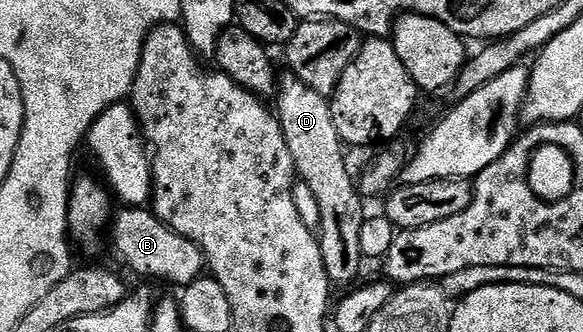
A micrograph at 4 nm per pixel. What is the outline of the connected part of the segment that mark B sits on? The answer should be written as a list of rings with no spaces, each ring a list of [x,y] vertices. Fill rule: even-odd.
[[[120,207],[110,221],[112,245],[116,253],[136,273],[144,277],[161,277],[172,285],[185,287],[205,276],[204,253],[194,242],[178,235],[156,218],[148,207]]]

